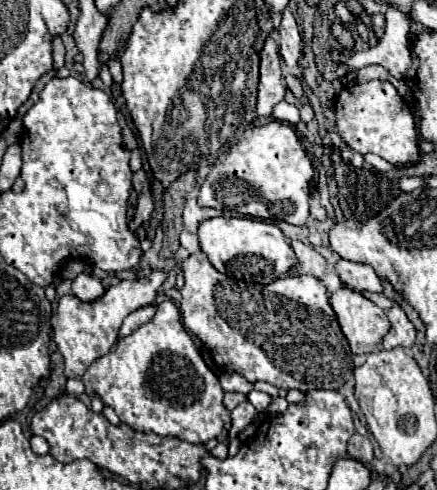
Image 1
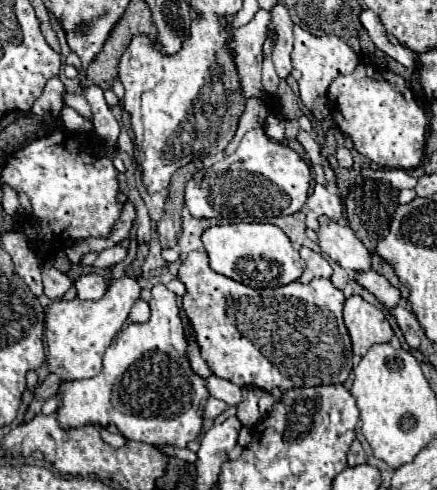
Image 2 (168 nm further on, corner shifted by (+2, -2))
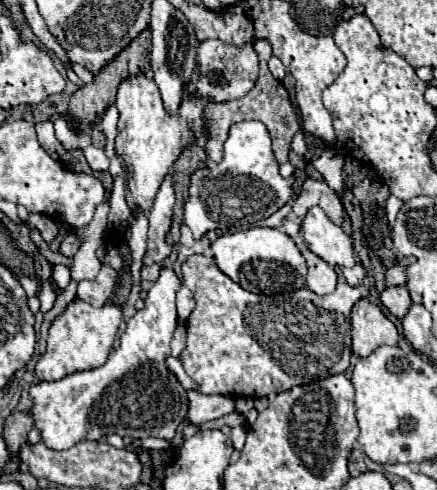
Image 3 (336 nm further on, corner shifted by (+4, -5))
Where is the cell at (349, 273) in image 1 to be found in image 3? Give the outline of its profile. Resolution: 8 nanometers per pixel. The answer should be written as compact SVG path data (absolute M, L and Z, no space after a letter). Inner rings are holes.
M387 287L381 293L381 301L389 309L389 313L393 313L399 321L407 315L407 311L411 307L411 295L409 295L407 287Z

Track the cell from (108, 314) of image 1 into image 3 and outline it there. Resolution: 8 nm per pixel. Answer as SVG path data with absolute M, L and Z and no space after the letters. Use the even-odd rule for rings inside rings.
M81 299L71 301L69 307L63 311L63 315L51 323L45 357L41 357L35 365L37 379L57 381L63 379L65 375L71 375L73 371L101 367L101 363L105 363L113 347L121 319L123 319L123 311L117 305L103 305L95 309Z

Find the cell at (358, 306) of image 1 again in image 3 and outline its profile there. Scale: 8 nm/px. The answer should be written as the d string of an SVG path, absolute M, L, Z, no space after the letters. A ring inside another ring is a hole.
M361 299L351 313L353 329L353 353L369 357L377 347L395 347L399 341L397 327L385 317L385 313L367 299Z

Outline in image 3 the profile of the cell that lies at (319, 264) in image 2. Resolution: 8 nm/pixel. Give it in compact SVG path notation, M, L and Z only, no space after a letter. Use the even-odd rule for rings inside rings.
M309 249L303 251L303 257L307 259L307 265L309 265L307 287L313 293L317 293L317 295L329 295L329 293L333 293L335 285L337 285L337 273L335 273L335 269L327 261L323 261L315 253L311 253Z

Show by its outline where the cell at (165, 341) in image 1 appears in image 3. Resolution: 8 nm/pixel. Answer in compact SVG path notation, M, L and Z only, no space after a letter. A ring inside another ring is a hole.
M161 267L161 275L145 299L145 307L129 319L119 349L109 353L105 365L71 373L53 383L39 381L31 385L31 417L41 431L41 441L49 449L63 451L79 441L95 441L111 433L121 435L127 443L137 437L159 437L167 441L175 437L177 427L187 415L187 395L175 375L165 367L165 357L171 355L169 343L177 327L175 293L179 287L177 273Z

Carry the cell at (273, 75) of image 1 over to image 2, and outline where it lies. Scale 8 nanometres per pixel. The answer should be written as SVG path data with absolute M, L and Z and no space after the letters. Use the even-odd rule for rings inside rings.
M260 9L253 20L233 30L231 48L235 52L235 64L239 68L245 98L257 98L257 100L269 98L269 94L263 90L261 84L261 62L270 19L271 14Z

